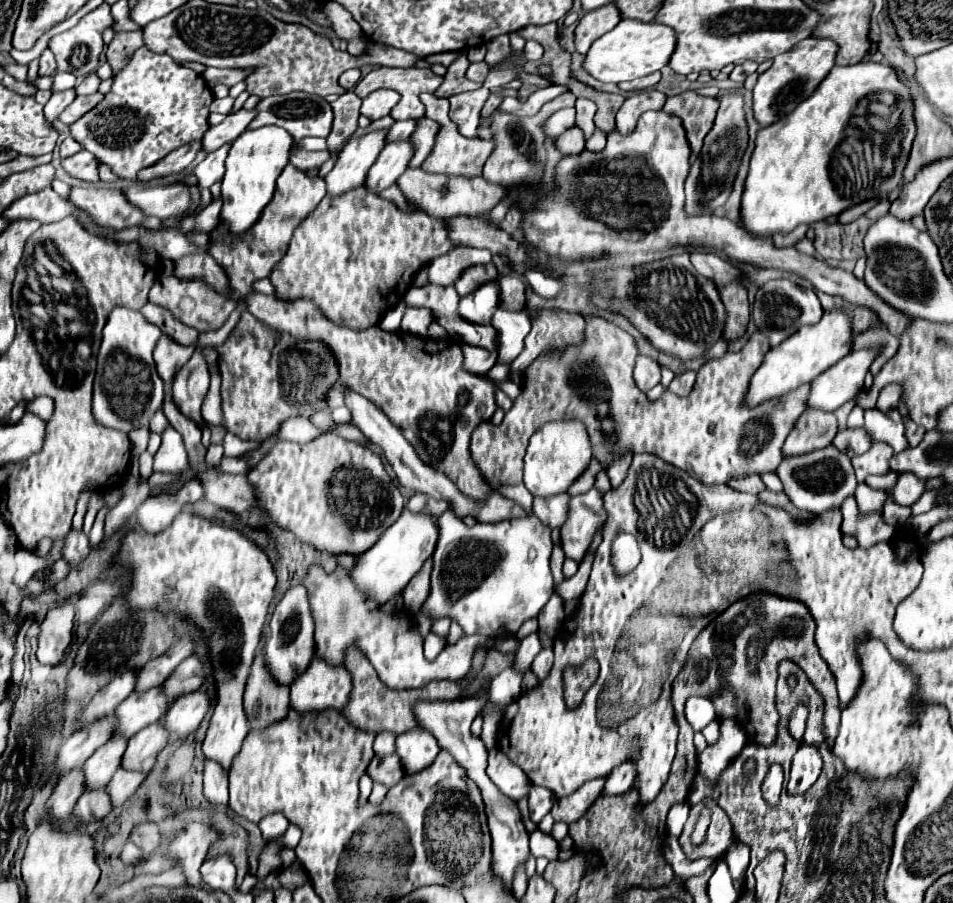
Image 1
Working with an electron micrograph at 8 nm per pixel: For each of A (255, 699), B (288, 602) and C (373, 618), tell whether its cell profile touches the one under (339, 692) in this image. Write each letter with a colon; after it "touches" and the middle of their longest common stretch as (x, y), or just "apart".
A: touches (288, 697)
B: touches (303, 673)
C: touches (328, 662)

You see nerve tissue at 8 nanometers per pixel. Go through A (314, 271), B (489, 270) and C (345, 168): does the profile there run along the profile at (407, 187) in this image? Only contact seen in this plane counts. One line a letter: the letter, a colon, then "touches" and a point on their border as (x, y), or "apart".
A: touches (429, 215)
B: apart
C: apart

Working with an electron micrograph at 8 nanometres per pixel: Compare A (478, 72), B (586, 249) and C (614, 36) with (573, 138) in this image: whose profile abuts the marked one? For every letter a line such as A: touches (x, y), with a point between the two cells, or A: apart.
A: apart
B: touches (574, 154)
C: apart

